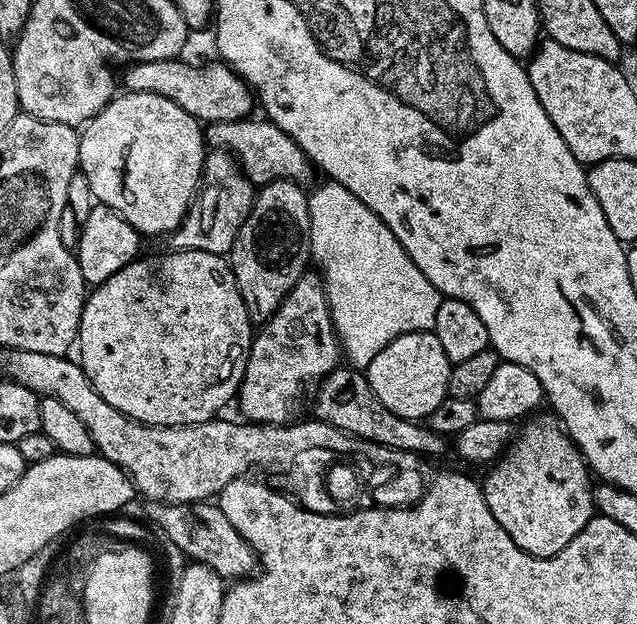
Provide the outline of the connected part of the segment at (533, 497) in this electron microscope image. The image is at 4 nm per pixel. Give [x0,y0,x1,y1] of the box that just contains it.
[483,412,596,557]

